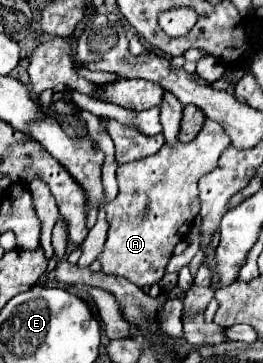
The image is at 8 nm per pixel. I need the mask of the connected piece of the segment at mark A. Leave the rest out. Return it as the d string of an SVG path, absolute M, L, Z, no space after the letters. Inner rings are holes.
M208 119L194 141L176 143L176 149L168 149L168 145L164 145L158 153L154 153L150 157L118 165L116 179L118 179L120 193L112 203L106 205L110 229L108 229L108 239L106 239L104 251L98 257L104 273L124 277L138 287L152 285L162 279L162 275L166 271L166 263L172 257L174 245L186 237L188 225L192 227L196 215L200 213L198 179L216 169L216 161L218 161L220 153L228 147L228 143L230 143L230 139L224 135L222 127Z

